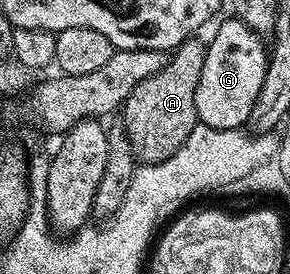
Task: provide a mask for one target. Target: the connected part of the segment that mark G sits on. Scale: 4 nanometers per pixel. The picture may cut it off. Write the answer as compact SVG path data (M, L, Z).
M229 17L226 23L218 25L213 40L208 40L205 48L203 73L199 73L199 85L195 89L195 109L200 126L236 131L248 124L269 64L267 43L265 47L261 39L264 38L258 32L236 17Z

